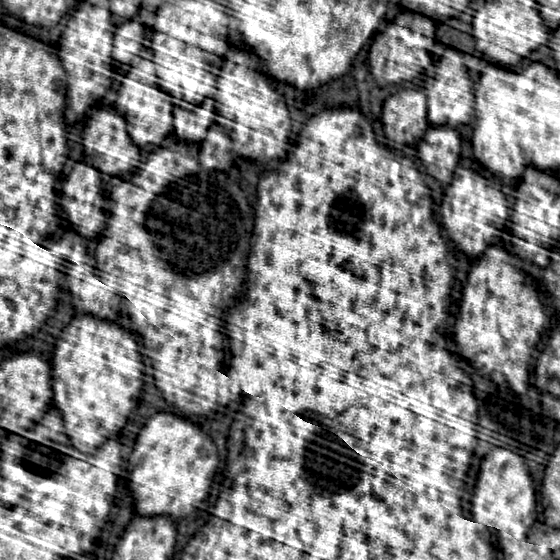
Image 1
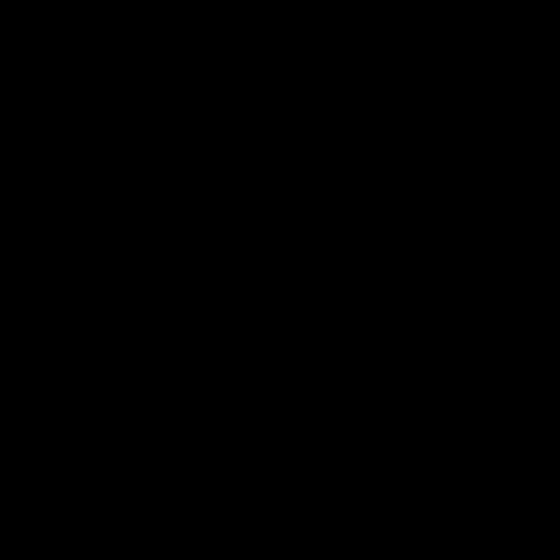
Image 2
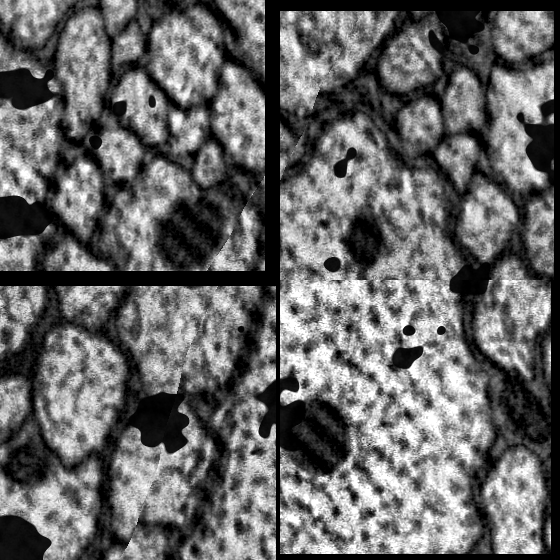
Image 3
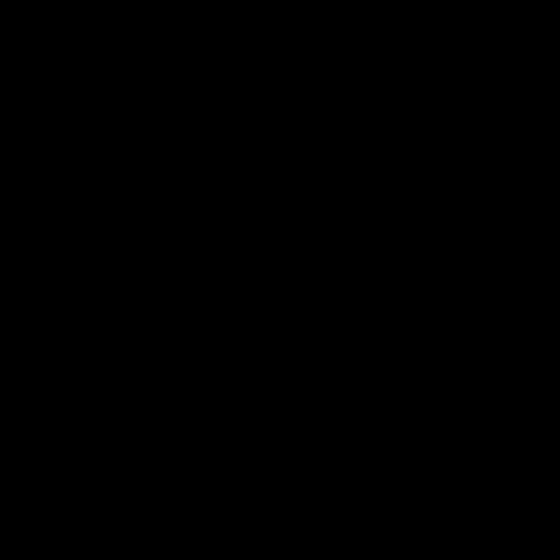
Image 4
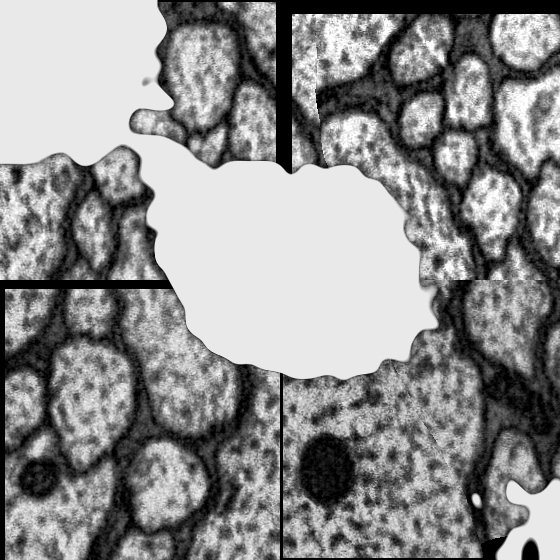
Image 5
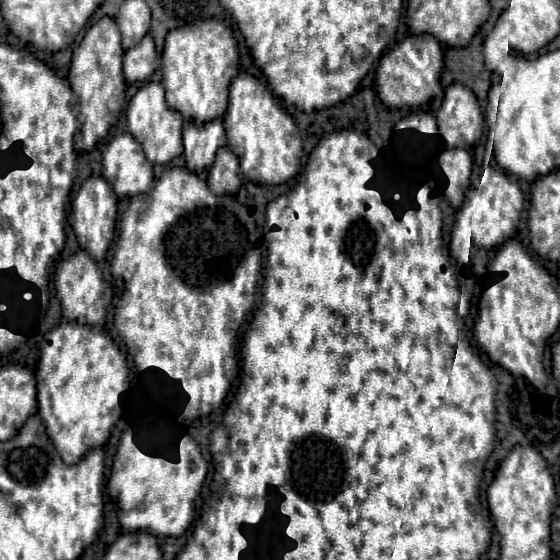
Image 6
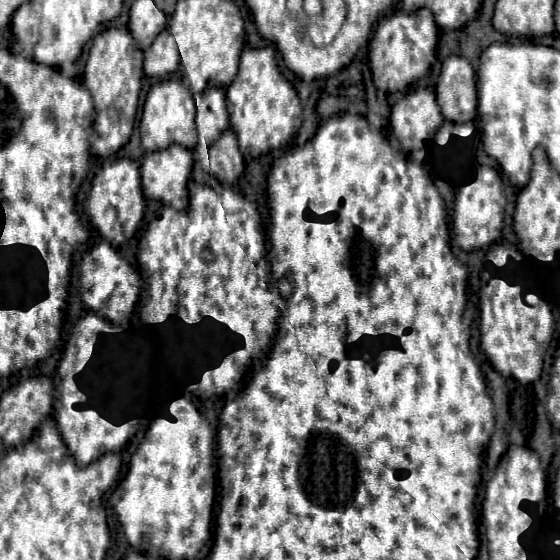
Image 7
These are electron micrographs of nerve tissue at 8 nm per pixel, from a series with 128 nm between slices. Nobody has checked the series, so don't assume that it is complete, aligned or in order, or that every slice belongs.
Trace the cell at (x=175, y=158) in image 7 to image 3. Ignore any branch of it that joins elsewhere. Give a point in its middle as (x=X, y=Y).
(x=119, y=154)

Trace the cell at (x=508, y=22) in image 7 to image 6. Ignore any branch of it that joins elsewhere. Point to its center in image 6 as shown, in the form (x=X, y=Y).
(x=529, y=16)

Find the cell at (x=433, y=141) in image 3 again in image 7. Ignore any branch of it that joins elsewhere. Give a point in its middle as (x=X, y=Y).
(x=415, y=120)

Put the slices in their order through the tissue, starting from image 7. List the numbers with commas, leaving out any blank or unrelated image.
7, 3, 6, 1, 5

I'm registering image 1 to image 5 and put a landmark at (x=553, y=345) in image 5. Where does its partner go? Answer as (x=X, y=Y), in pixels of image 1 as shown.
(x=542, y=359)

